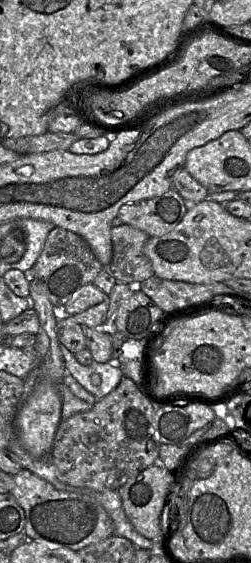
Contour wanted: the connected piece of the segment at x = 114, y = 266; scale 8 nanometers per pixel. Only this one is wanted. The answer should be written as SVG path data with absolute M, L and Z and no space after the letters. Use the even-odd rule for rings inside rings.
M128 224L112 227L113 256L106 268L117 282L137 286L154 275L152 263L144 254L149 238L146 232Z

